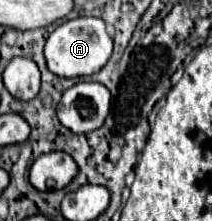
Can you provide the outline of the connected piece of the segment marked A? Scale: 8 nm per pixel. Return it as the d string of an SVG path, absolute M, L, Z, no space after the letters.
M75 18L67 20L51 32L45 42L45 60L47 68L59 78L79 78L91 76L99 72L113 52L113 40L105 30L105 22L101 18Z

